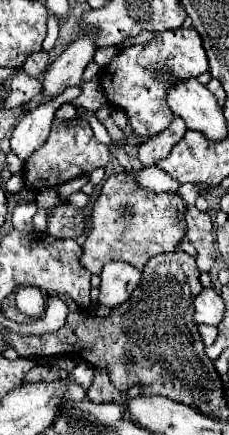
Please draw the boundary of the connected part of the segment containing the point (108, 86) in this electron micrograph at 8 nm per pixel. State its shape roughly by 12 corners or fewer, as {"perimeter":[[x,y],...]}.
{"perimeter":[[194,29],[128,47],[100,73],[136,135],[172,123],[166,91],[208,71]]}

